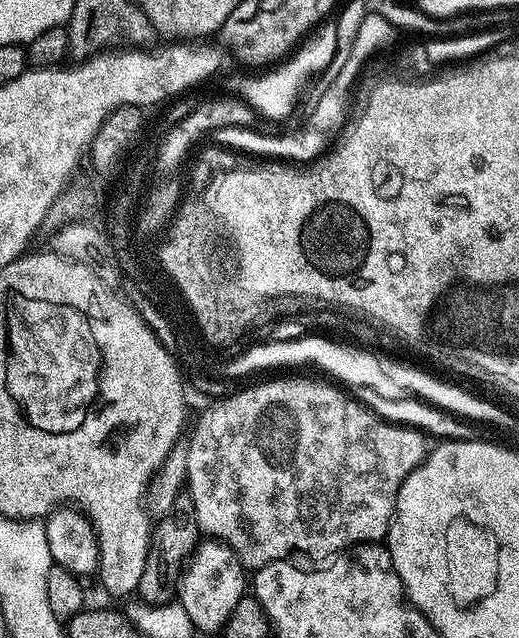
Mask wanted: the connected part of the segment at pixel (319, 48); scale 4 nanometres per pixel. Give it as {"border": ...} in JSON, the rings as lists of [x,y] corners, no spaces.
{"border":[[[334,21],[320,23],[283,61],[263,73],[249,72],[249,75],[231,74],[224,78],[221,86],[224,95],[238,98],[254,110],[258,117],[269,120],[283,120],[295,108],[297,100],[311,76],[318,77],[329,64],[336,48],[336,26]]]}

